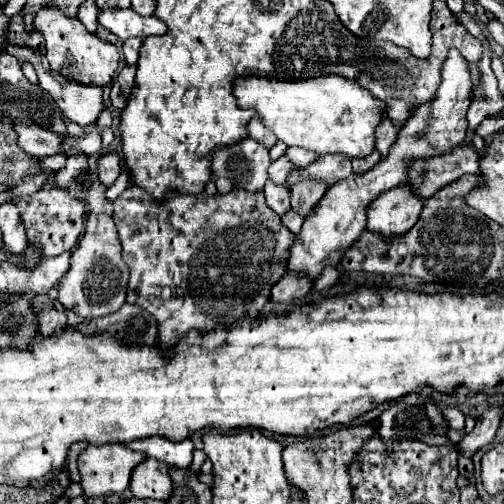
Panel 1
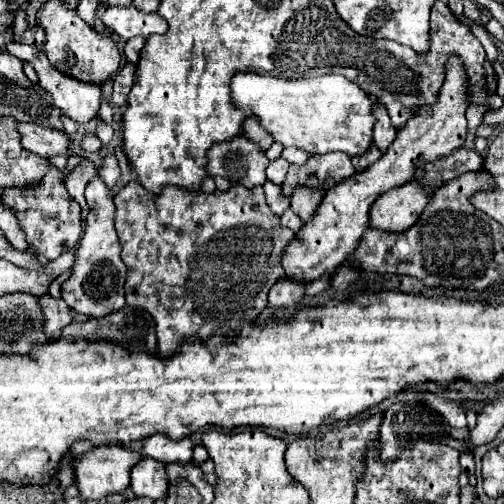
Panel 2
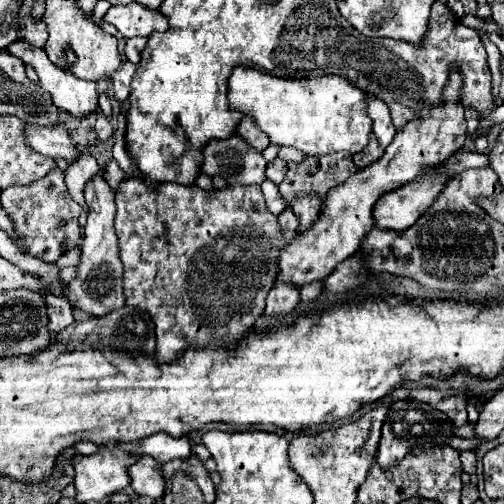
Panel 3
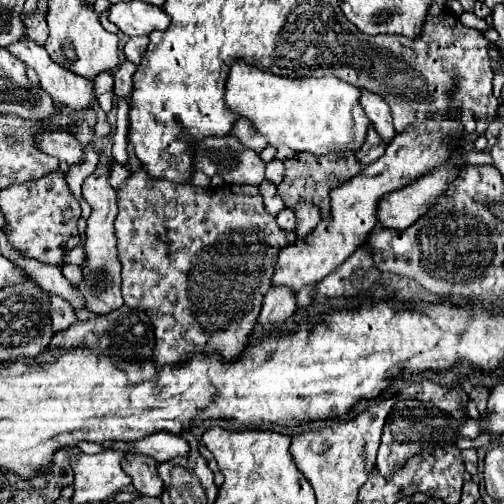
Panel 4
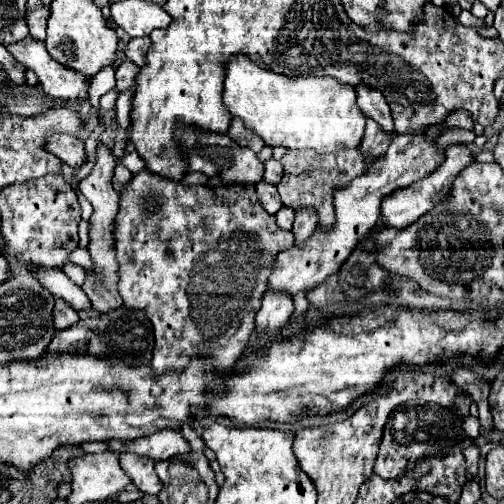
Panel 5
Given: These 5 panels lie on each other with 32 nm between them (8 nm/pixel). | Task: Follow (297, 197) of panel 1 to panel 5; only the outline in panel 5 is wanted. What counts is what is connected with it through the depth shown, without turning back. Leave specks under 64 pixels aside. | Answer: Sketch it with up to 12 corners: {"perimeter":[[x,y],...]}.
{"perimeter":[[296,210],[292,228],[296,244],[304,244],[318,226],[316,210]]}

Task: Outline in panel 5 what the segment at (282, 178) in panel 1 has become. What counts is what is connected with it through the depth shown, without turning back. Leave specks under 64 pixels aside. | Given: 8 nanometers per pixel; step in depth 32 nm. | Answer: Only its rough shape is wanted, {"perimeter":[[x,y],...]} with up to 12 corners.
{"perimeter":[[264,162],[264,180],[278,184],[282,180],[282,164]]}

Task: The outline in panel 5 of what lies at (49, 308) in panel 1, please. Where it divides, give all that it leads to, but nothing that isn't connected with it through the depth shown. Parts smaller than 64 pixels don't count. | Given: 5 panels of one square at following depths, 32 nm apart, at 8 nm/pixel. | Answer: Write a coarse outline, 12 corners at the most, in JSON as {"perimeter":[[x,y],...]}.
{"perimeter":[[56,298],[52,316],[56,330],[70,328],[78,314]]}

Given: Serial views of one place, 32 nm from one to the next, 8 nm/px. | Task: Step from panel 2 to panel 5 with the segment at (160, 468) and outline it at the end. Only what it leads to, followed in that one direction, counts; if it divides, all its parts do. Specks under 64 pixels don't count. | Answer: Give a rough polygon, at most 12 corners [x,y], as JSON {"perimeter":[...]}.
{"perimeter":[[124,452],[122,470],[144,494],[158,494],[162,482],[154,460]]}

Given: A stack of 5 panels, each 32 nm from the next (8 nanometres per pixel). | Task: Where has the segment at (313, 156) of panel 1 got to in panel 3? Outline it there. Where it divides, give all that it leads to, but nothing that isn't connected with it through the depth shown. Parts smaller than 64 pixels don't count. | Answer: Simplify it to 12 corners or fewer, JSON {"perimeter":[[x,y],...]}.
{"perimeter":[[282,146],[280,154],[286,162],[302,162],[306,154],[296,148]]}

